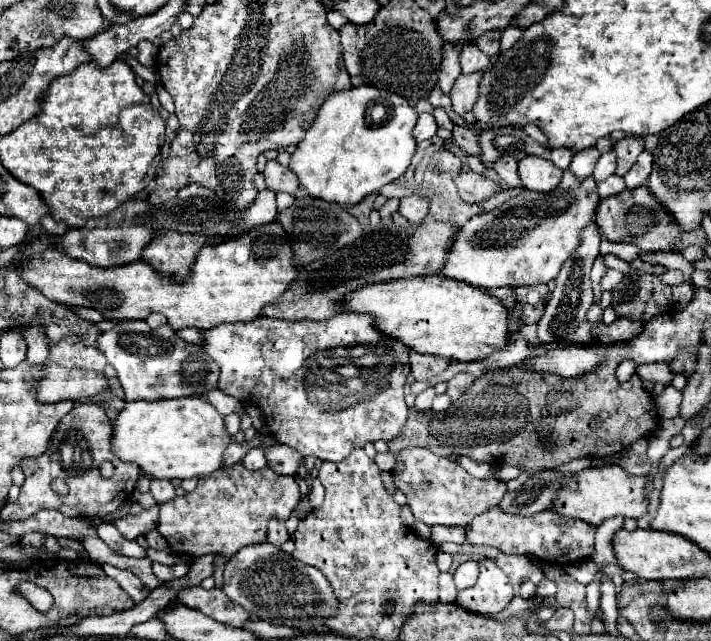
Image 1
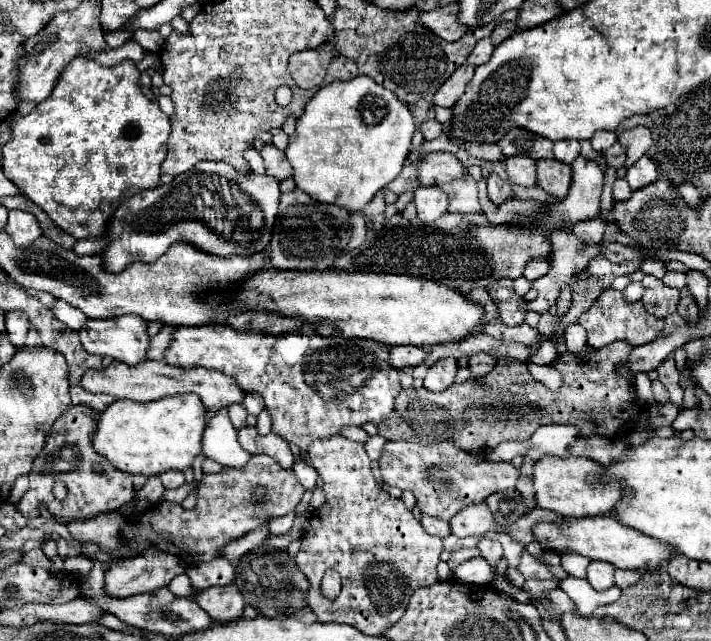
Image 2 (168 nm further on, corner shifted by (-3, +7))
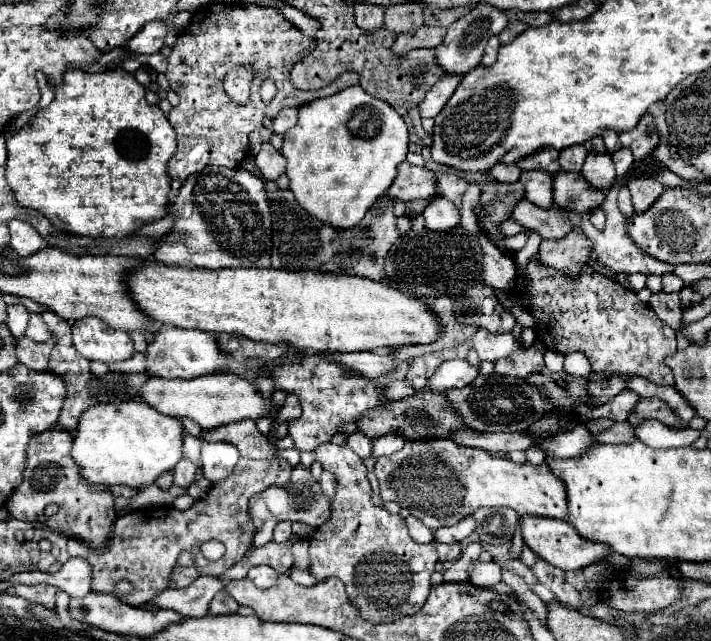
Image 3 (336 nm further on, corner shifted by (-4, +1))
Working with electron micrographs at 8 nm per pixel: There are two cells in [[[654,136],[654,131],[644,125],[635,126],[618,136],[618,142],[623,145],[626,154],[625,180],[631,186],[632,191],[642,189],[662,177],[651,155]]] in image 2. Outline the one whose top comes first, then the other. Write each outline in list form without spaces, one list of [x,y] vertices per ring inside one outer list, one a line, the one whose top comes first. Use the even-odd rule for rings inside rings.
[[[644,125],[635,126],[618,136],[618,142],[623,145],[626,154],[626,168],[635,165],[642,155],[651,153],[654,136],[654,131]]]
[[[651,153],[642,155],[635,165],[626,168],[625,180],[631,186],[632,191],[642,189],[660,177],[662,177],[661,172],[659,172]]]

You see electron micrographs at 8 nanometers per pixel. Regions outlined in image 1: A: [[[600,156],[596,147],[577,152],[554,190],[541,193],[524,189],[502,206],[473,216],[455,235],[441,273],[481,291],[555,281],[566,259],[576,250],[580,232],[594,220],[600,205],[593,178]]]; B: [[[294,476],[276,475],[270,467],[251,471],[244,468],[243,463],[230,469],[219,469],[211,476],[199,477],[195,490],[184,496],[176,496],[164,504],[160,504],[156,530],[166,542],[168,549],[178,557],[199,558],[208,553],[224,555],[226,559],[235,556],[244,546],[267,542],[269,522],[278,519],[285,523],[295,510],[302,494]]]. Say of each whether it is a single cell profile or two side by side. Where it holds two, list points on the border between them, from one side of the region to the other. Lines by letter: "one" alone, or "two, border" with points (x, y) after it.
A: two, border (568, 170), (578, 178), (592, 177)
B: one

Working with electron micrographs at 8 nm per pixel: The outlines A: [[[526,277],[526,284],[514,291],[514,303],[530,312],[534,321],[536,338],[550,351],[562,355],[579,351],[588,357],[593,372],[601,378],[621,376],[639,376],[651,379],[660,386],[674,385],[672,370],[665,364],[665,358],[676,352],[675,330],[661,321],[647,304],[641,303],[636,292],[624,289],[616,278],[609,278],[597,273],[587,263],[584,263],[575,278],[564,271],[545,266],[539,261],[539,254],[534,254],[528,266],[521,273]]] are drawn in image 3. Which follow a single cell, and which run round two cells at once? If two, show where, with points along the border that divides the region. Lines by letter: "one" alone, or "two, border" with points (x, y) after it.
A: one

